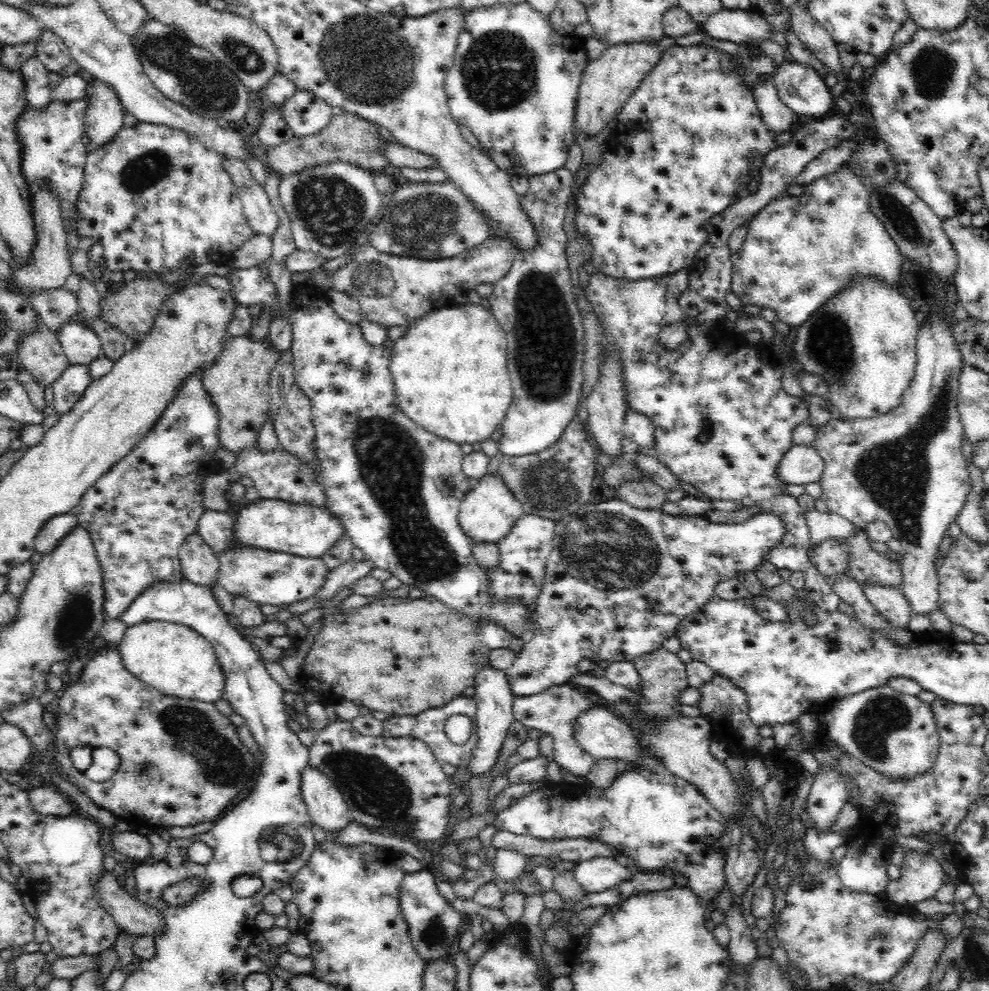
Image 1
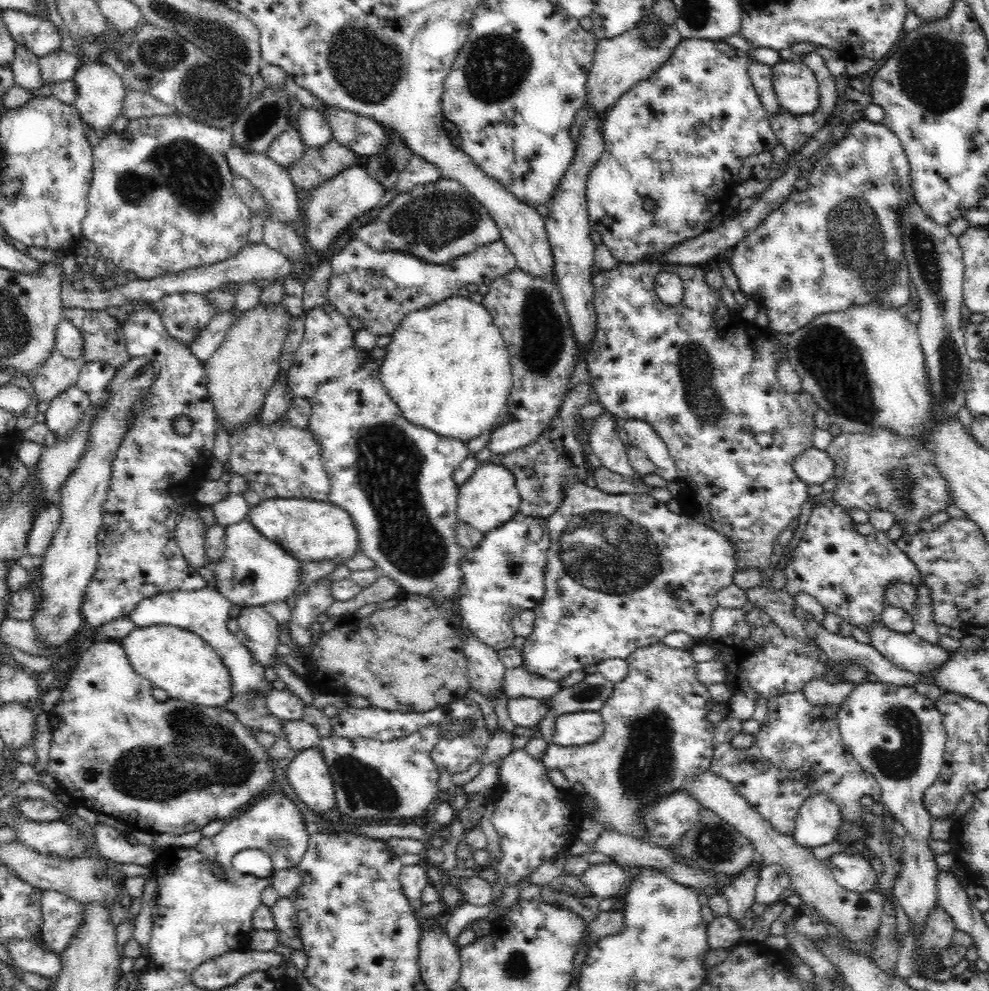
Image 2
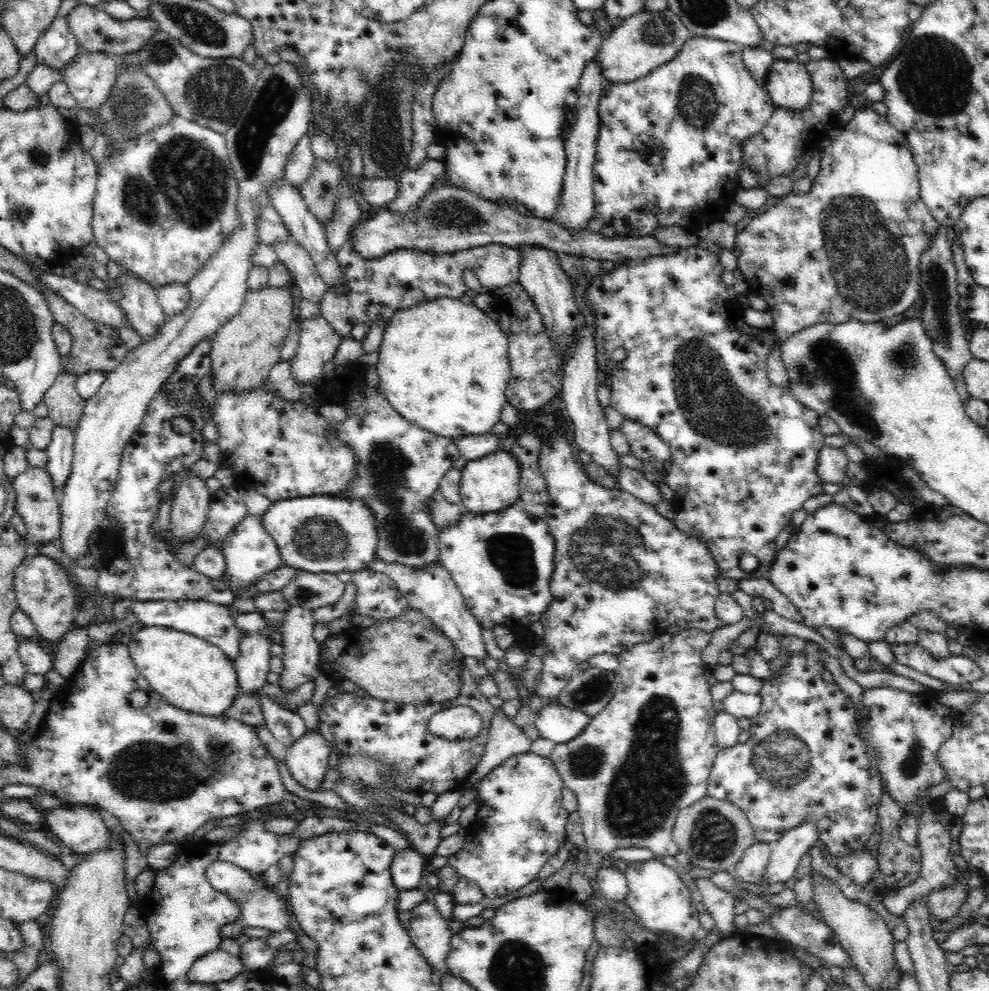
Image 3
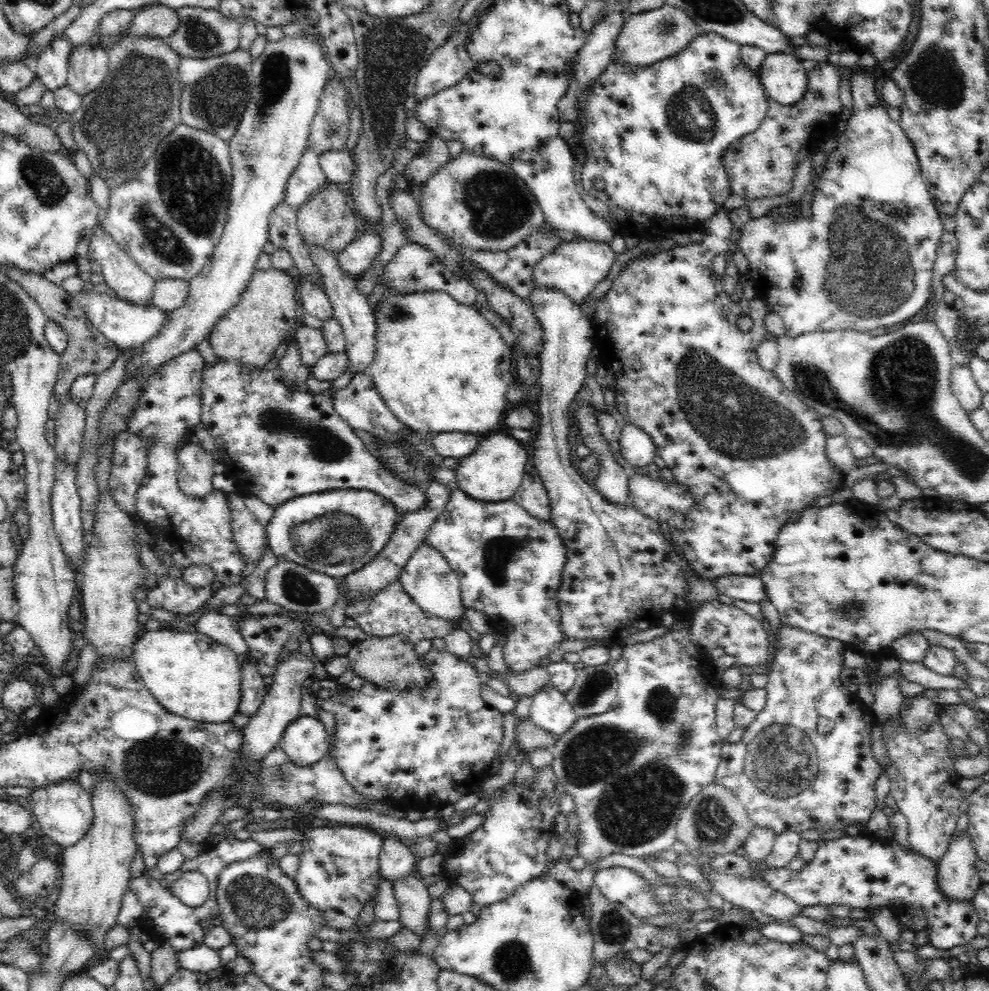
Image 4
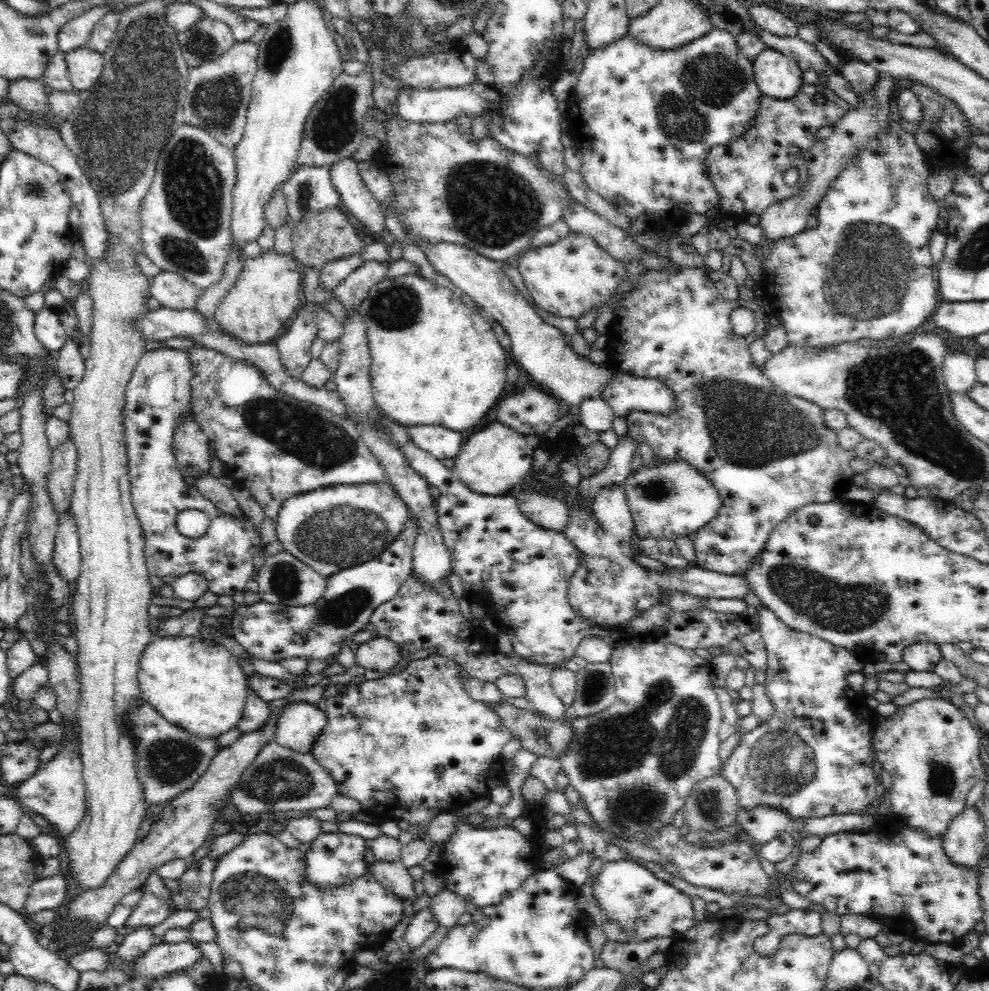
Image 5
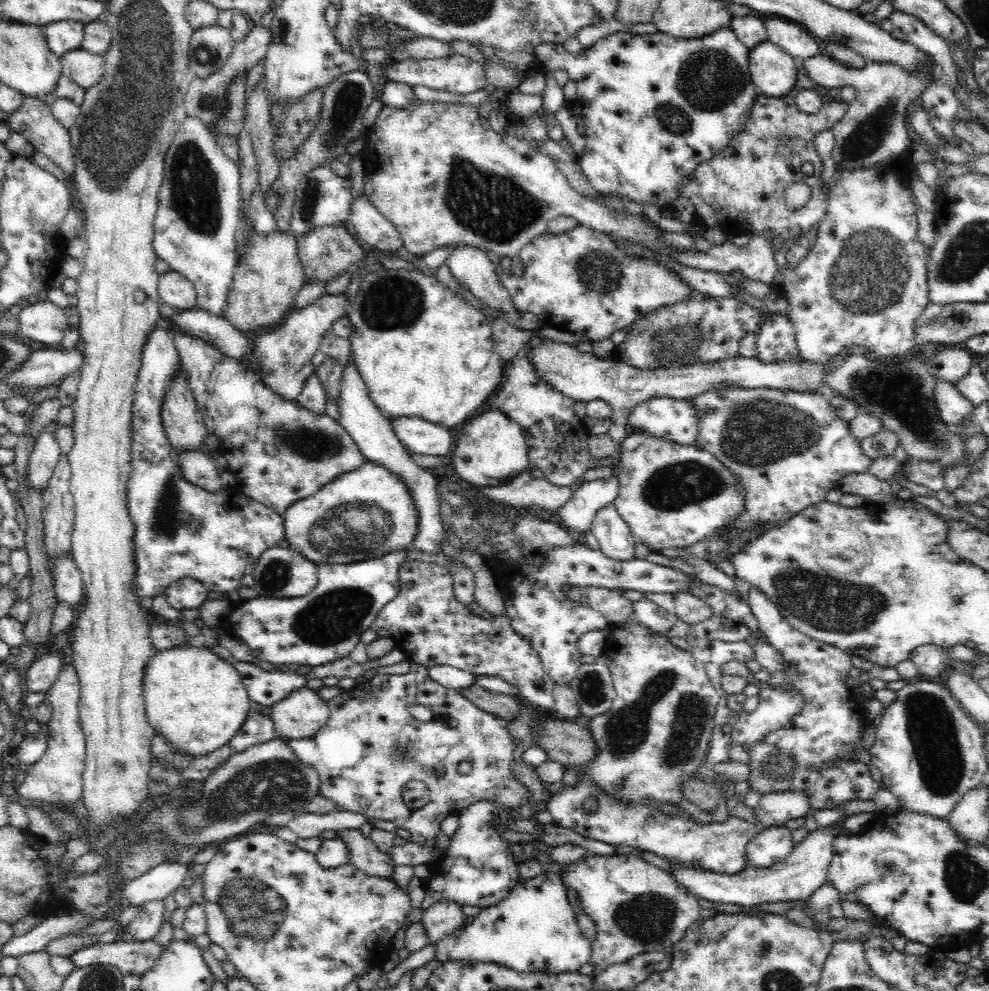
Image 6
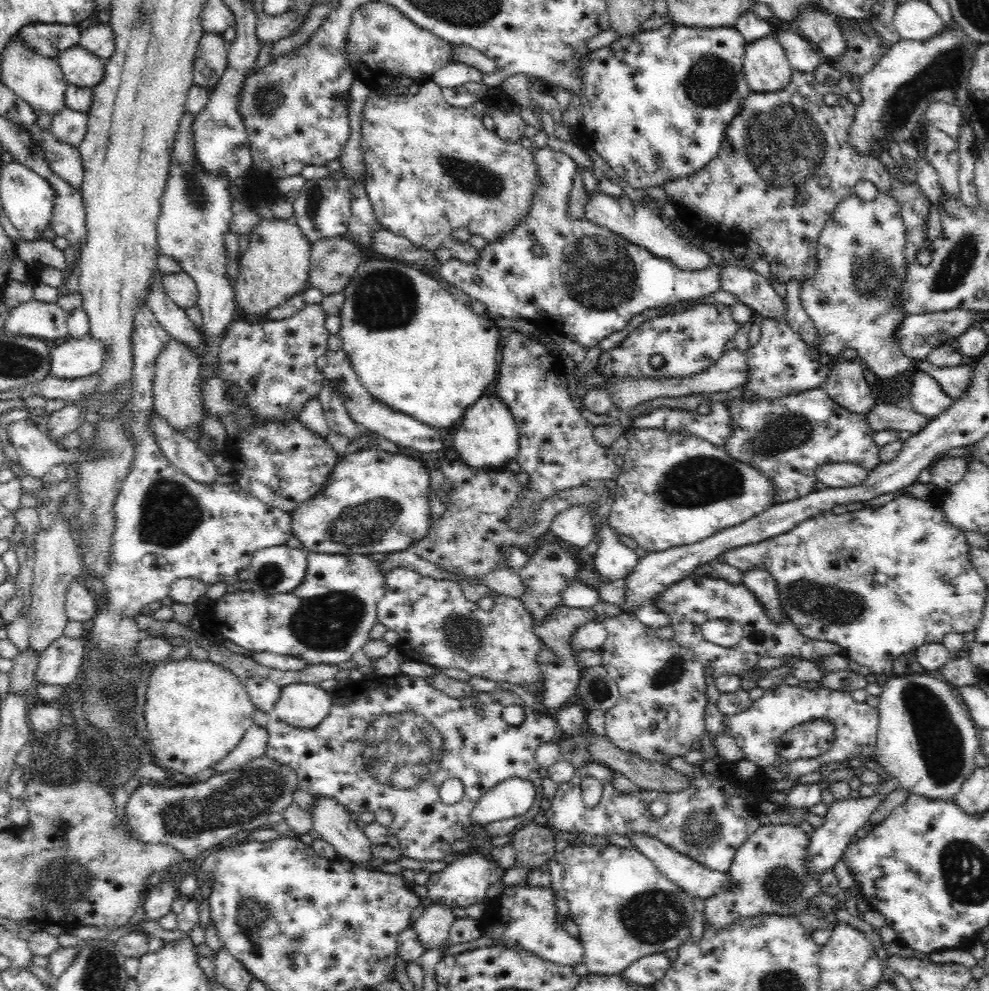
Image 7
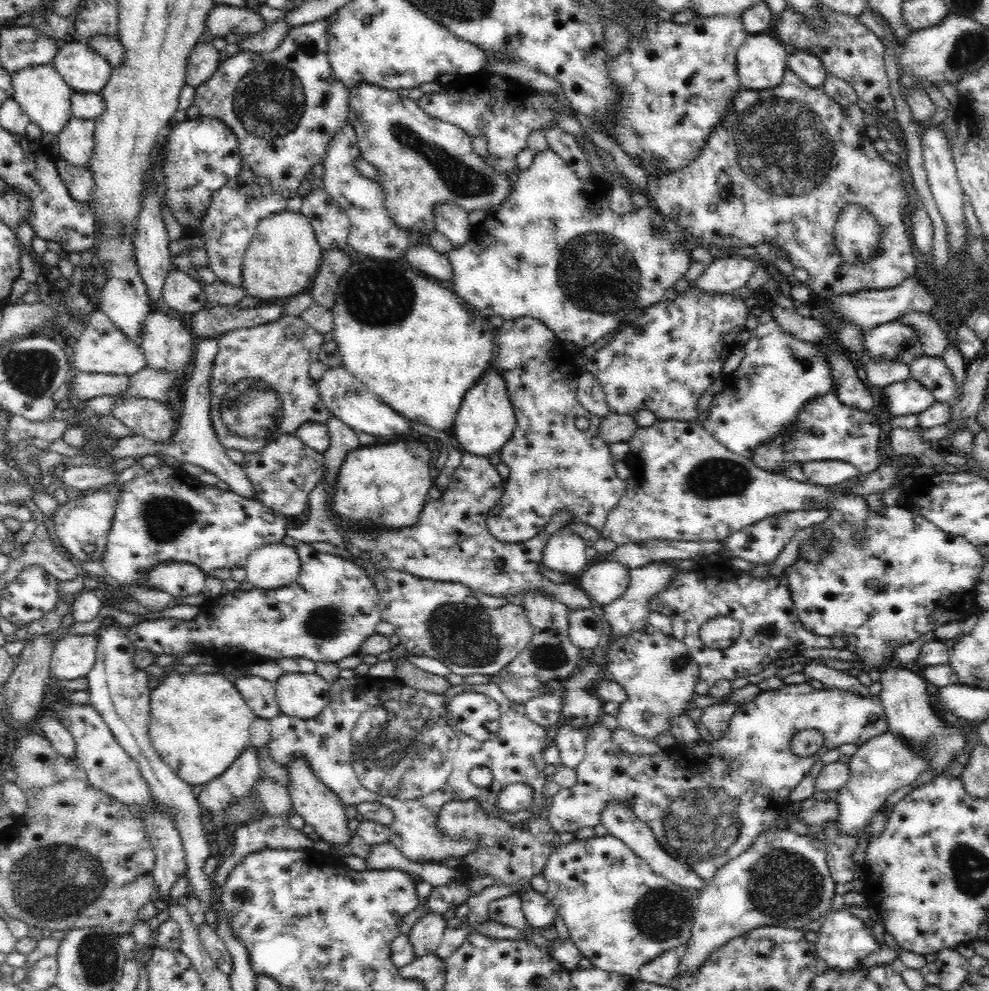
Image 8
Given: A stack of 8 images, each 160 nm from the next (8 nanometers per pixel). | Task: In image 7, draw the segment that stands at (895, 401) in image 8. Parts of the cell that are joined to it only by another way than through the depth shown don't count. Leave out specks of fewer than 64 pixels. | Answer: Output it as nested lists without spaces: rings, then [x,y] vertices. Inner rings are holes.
[[[911,371],[911,385],[908,400],[914,412],[923,414],[930,419],[942,414],[952,399],[940,388],[938,381],[926,373]]]

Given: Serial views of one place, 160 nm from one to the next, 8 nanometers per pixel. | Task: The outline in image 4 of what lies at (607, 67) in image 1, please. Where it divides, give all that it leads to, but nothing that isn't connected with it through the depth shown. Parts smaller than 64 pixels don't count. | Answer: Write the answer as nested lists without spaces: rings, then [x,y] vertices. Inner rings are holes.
[[[665,2],[664,6],[626,17],[622,30],[616,39],[613,59],[622,59],[622,61],[638,66],[650,66],[658,60],[676,56],[678,52],[684,50],[685,46],[688,46],[689,42],[692,42],[693,38],[702,33],[704,33],[704,29],[698,26],[692,17],[680,8]]]

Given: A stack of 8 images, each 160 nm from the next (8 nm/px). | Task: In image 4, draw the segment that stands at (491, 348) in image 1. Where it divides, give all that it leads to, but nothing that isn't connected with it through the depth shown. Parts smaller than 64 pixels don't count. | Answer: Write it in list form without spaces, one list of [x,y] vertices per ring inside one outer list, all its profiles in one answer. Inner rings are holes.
[[[442,290],[420,292],[386,291],[372,308],[375,317],[376,350],[368,373],[374,388],[398,420],[417,434],[468,433],[484,436],[500,429],[506,410],[506,388],[512,380],[512,350],[498,329],[491,326],[483,311],[460,303]]]

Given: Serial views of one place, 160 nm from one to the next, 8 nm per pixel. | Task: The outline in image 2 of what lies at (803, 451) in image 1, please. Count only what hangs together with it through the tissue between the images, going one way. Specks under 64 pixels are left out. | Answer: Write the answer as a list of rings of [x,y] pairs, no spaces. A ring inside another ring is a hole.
[[[812,447],[805,450],[794,460],[794,472],[806,484],[824,484],[832,478],[836,463],[830,459],[828,452]]]

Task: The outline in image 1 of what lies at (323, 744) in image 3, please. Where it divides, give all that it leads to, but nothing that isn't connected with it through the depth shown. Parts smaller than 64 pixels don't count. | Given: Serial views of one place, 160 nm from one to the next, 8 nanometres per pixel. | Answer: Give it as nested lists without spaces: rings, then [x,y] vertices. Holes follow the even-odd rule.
[[[310,762],[300,772],[300,790],[313,825],[330,832],[344,829],[350,823],[350,813],[339,790]]]

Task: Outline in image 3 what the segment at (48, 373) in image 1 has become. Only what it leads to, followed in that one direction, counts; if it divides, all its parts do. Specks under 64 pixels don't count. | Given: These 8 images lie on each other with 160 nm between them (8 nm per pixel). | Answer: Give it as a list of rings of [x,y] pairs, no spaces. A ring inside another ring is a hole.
[[[61,372],[43,398],[54,426],[66,427],[72,433],[80,422],[85,405],[85,400],[74,388],[76,379],[72,373]]]

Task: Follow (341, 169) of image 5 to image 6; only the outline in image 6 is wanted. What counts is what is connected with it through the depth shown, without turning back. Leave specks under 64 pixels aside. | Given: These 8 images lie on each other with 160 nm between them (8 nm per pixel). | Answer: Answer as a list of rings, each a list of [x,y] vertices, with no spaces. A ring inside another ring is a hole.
[[[354,197],[350,221],[356,227],[362,244],[379,254],[396,255],[404,242],[395,227],[364,198]]]

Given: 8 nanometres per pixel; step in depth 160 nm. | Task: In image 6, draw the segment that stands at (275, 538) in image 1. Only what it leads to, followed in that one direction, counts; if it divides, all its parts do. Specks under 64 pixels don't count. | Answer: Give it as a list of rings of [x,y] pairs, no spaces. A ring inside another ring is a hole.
[[[366,460],[360,467],[336,476],[312,496],[293,502],[283,517],[285,539],[290,542],[290,548],[317,565],[374,560],[392,551],[406,550],[412,547],[419,529],[418,511],[407,484],[386,467]]]

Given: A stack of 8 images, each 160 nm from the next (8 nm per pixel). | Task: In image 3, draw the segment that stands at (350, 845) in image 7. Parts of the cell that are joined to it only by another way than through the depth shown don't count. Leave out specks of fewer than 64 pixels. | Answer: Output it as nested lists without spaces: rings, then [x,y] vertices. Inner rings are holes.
[[[422,900],[408,910],[408,934],[420,954],[442,975],[449,972],[446,954],[450,952],[450,933],[447,920],[438,913],[435,904]]]

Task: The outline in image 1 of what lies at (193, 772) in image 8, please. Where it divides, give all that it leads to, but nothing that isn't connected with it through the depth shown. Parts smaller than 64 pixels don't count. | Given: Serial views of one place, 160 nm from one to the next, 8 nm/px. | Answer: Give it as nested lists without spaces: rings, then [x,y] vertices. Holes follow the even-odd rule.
[[[162,621],[129,626],[116,648],[126,669],[162,695],[214,704],[224,698],[226,678],[214,647],[188,626]]]

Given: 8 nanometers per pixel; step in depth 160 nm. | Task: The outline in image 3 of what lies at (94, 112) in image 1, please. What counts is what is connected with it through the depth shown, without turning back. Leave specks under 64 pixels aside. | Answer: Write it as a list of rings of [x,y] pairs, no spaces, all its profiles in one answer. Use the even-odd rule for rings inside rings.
[[[80,51],[63,70],[63,81],[77,100],[78,108],[100,108],[116,80],[117,63],[108,54]]]

